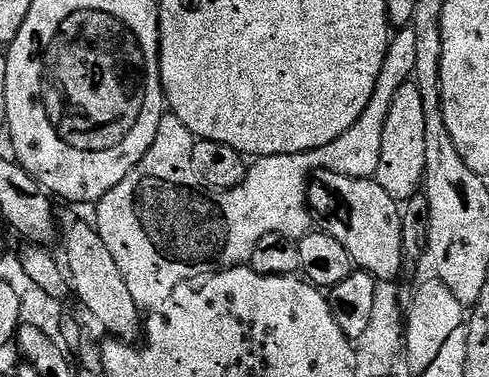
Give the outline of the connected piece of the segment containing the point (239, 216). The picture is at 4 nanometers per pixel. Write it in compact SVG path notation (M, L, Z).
M408 25L397 31L400 32L397 35L395 32L391 36L384 72L378 77L374 97L370 105L366 105L362 117L358 117L354 126L346 129L342 137L317 151L303 151L300 155L266 155L257 158L248 172L247 179L238 187L214 187L203 182L192 160L196 136L190 129L186 129L186 125L177 115L165 114L158 129L158 137L154 139L154 145L150 145L146 157L142 157L140 164L117 187L110 189L95 208L97 211L94 226L99 231L102 241L106 241L106 249L114 253L114 259L124 261L122 273L128 279L130 293L137 296L141 294L139 283L143 279L152 279L154 286L164 286L166 290L172 291L185 282L183 279L191 273L192 267L212 267L208 269L238 267L251 260L262 237L277 233L307 232L310 227L308 185L310 176L315 172L326 170L339 175L349 175L355 179L373 178L378 169L378 161L382 157L382 135L386 117L390 113L390 105L394 101L394 93L398 93L398 89L405 81L413 78L418 61L420 38L415 26Z

